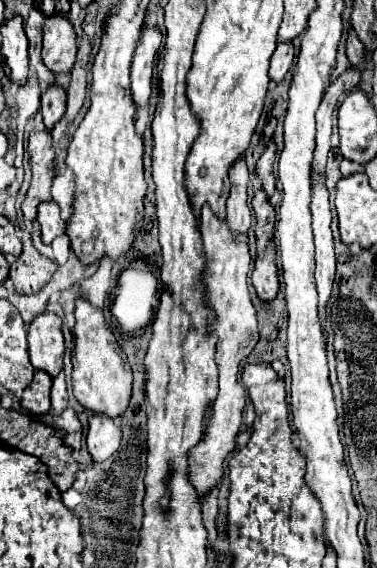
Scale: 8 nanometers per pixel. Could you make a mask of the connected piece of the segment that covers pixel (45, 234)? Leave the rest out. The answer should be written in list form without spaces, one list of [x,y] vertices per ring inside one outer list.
[[[53,201],[39,205],[37,221],[41,225],[41,239],[43,239],[45,245],[49,245],[55,237],[65,233],[65,223],[59,217],[59,205],[53,203]]]

